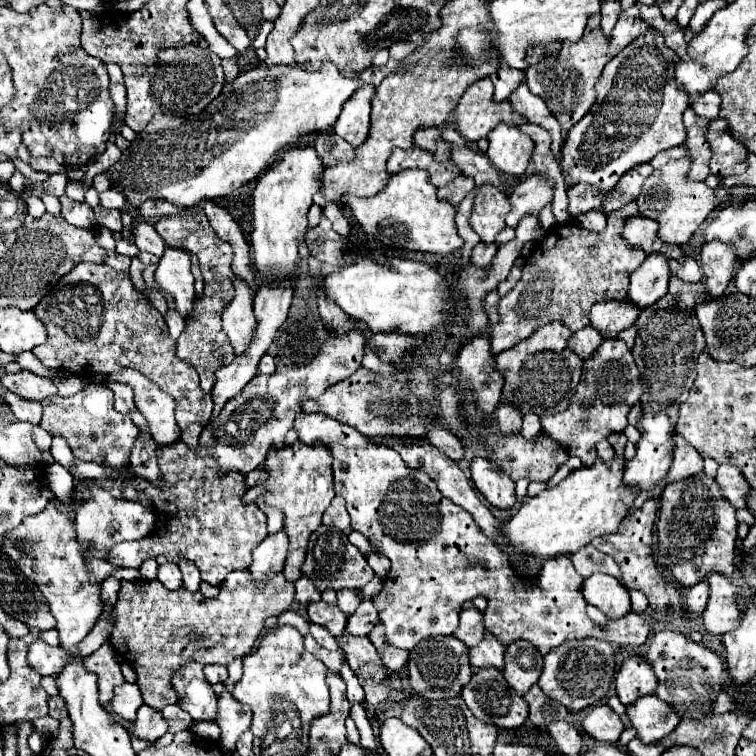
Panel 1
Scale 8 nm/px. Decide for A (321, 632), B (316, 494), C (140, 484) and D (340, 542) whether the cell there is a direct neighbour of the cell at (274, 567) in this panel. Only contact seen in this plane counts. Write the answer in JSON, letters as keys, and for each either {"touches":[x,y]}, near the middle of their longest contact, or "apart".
{"A":"apart","B":{"touches":[287,549]},"C":{"touches":[253,549]},"D":"apart"}

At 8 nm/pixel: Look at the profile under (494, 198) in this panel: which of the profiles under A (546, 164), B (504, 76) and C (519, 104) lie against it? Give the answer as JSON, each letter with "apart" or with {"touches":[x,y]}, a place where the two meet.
{"A":"apart","B":"apart","C":"apart"}

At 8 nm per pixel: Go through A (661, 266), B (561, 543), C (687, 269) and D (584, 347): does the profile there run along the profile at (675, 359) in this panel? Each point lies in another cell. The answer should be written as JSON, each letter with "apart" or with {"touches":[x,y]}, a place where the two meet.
{"A":{"touches":[661,297]},"B":{"touches":[623,477]},"C":{"touches":[687,281]},"D":"apart"}

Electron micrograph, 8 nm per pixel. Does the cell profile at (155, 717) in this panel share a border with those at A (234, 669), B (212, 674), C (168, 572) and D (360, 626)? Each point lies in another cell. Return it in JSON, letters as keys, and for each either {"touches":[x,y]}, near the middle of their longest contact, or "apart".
{"A":"apart","B":"apart","C":"apart","D":"apart"}

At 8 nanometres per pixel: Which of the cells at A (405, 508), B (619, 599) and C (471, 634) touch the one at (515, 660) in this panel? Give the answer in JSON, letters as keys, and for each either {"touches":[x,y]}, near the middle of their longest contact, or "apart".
{"A":{"touches":[529,642]},"B":"apart","C":"apart"}

